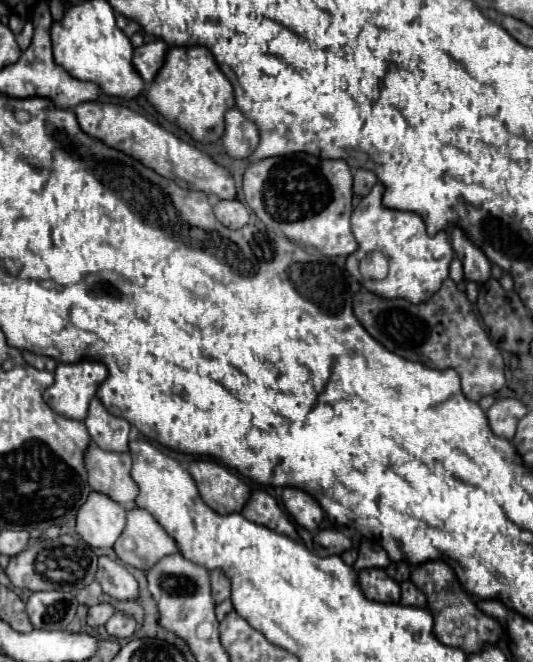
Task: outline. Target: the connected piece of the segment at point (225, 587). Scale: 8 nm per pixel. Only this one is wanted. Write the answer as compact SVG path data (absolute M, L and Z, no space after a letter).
M212 571L210 581L212 581L212 597L216 603L222 603L224 599L230 597L230 581L226 579L226 575L222 575L222 571Z

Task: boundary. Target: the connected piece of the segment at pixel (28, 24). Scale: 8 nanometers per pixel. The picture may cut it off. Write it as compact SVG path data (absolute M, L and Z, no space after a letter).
M26 19L26 21L24 21L24 29L22 29L22 33L20 33L16 39L18 39L20 49L22 49L22 51L26 51L26 49L28 49L28 45L30 45L30 41L32 41L32 21L30 21L30 19Z

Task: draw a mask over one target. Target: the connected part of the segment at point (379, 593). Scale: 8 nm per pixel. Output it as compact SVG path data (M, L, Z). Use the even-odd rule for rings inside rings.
M368 569L358 571L358 583L364 595L372 601L382 603L398 603L400 601L400 587L396 581L392 581L384 569Z

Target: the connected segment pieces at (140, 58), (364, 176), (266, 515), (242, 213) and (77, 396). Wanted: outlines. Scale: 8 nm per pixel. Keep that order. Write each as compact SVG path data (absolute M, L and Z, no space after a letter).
M152 41L152 43L144 43L142 47L134 49L134 57L132 57L132 65L136 67L138 75L144 79L146 85L152 83L152 79L156 77L158 69L164 63L164 55L168 51L168 45L164 41Z
M358 169L356 173L354 173L354 195L360 195L360 197L364 197L364 195L368 195L370 193L370 189L376 185L376 175L372 173L372 171L366 171L366 169Z
M252 491L250 501L242 509L242 515L248 521L262 523L262 525L266 525L278 533L284 533L292 539L298 539L298 533L296 533L294 525L290 523L288 515L278 507L276 499L270 497L266 491Z
M220 199L220 201L216 201L214 203L214 215L228 229L240 229L246 223L250 223L250 211L246 209L246 205L242 205L236 199L230 199L230 201Z
M98 361L58 363L54 385L44 391L44 401L60 415L84 421L90 399L106 375L108 369Z

